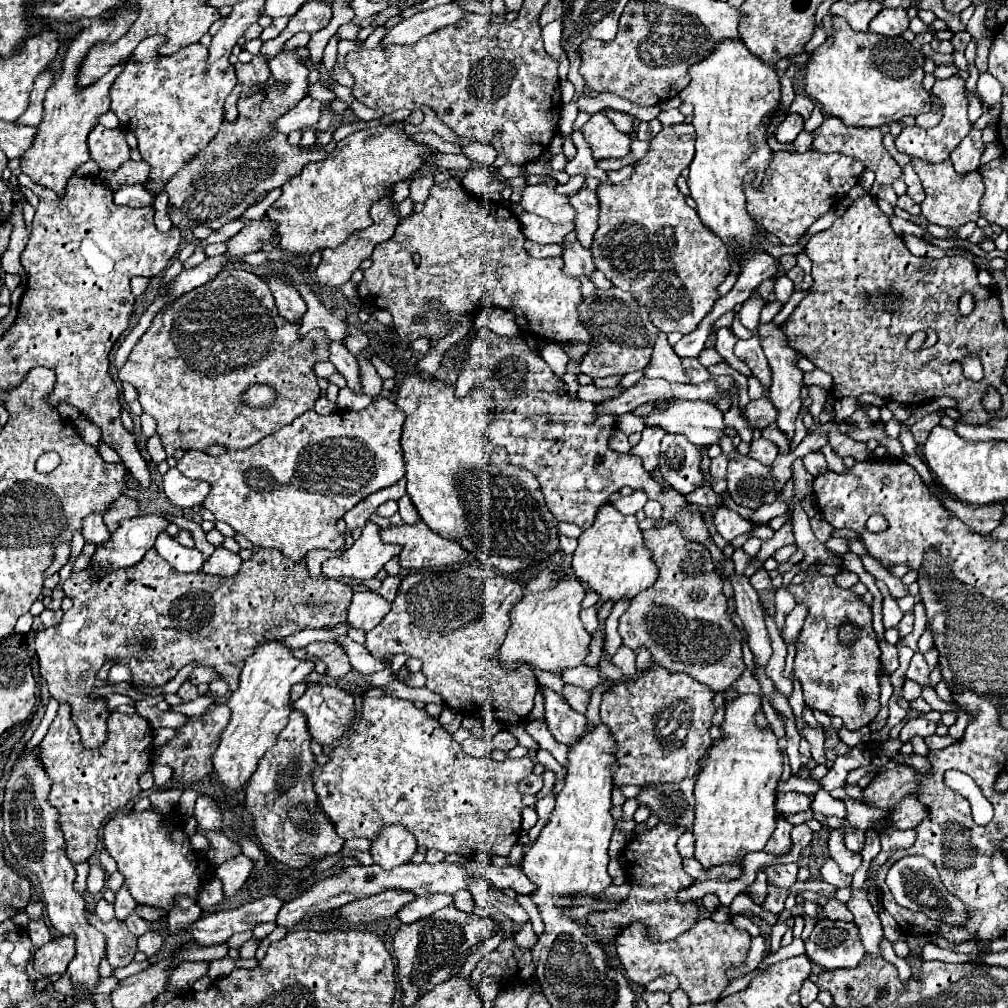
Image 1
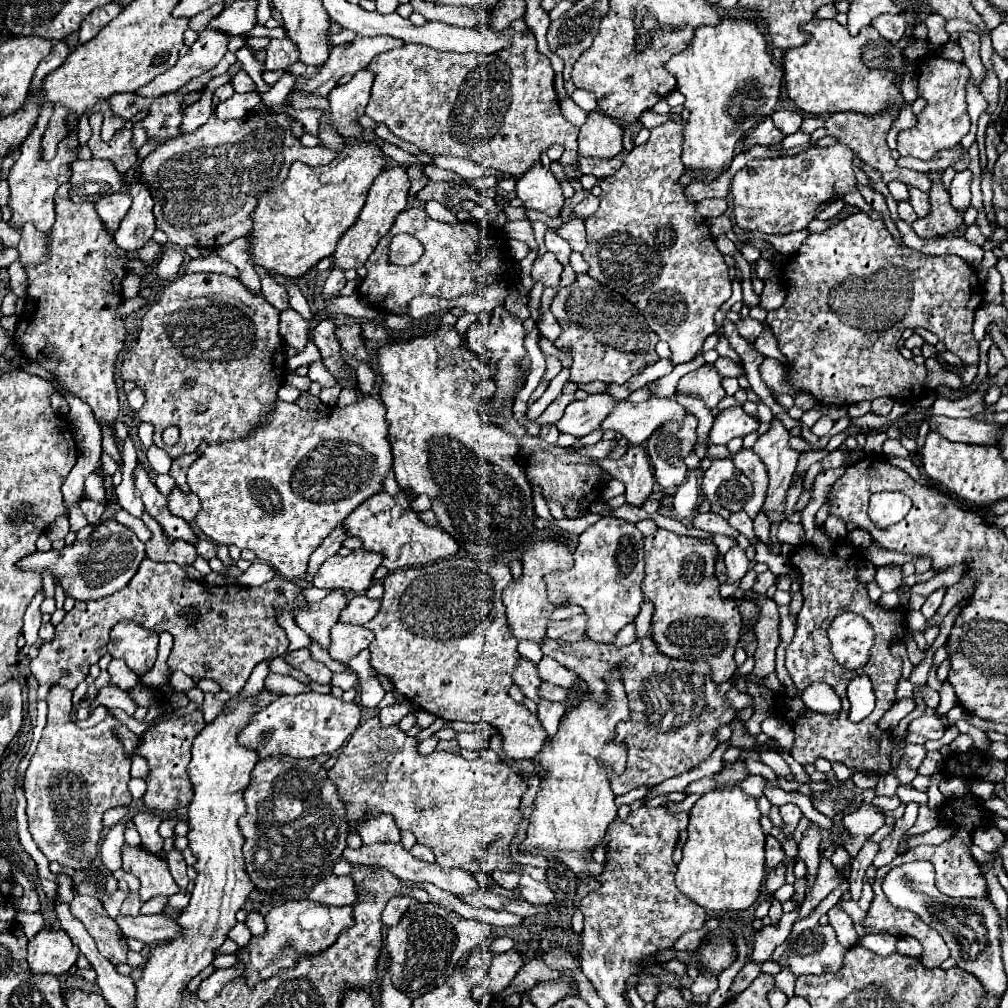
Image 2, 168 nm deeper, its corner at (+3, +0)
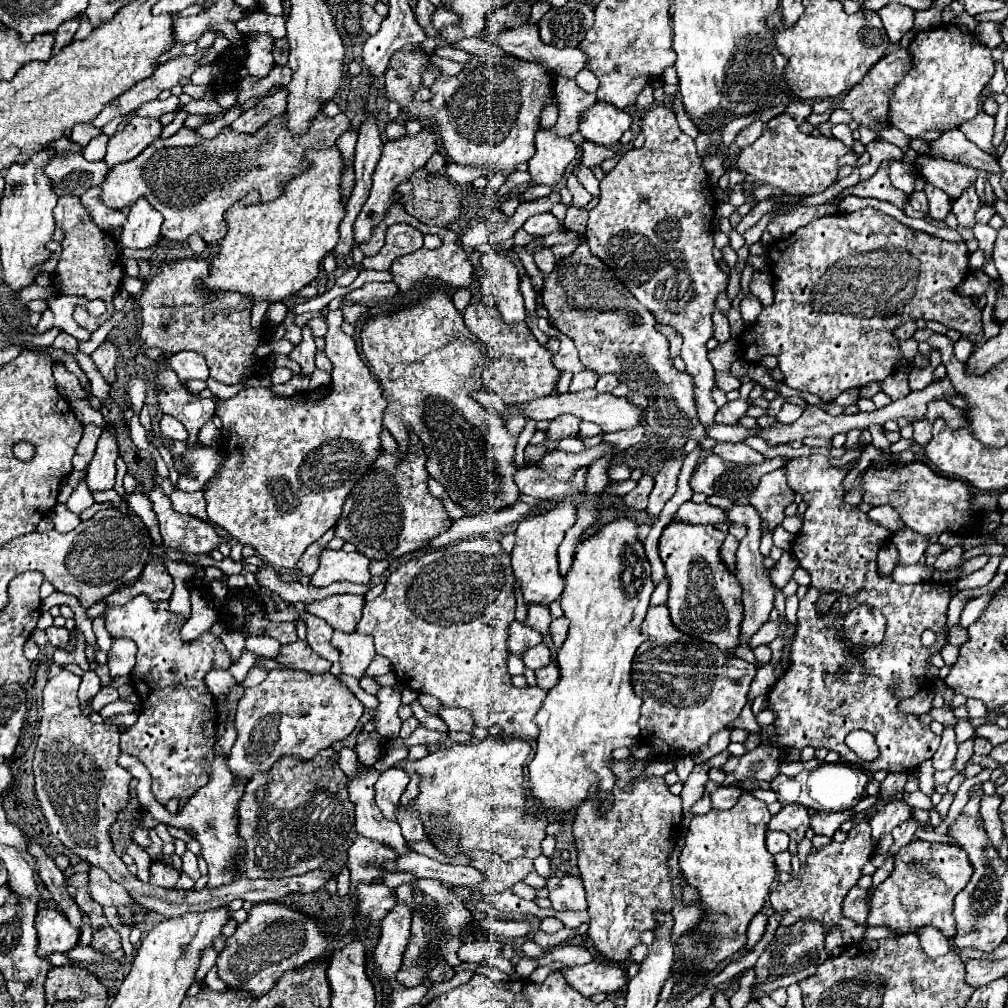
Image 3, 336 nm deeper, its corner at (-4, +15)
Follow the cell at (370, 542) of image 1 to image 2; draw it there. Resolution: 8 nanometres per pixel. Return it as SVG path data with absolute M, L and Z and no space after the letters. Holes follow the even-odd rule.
M365 548L353 550L349 556L331 556L313 576L317 588L347 588L351 592L363 592L371 586L375 570L381 566L383 556Z

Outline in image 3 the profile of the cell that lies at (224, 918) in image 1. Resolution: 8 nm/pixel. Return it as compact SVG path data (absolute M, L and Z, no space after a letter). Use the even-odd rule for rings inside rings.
M94 865L88 869L88 893L102 907L134 905L132 897L128 897L128 891L124 891L120 883L114 883L100 867L94 867Z

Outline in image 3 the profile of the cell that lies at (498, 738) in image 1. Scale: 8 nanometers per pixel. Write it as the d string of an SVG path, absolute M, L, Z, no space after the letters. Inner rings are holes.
M440 707L438 717L448 725L450 731L468 731L470 733L474 727L474 721L472 721L472 717L468 717L468 711L460 709L460 707Z

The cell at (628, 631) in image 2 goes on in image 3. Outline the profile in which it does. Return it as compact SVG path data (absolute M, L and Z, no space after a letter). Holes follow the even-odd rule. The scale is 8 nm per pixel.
M662 579L652 593L652 605L660 605L666 601L668 601L668 579Z

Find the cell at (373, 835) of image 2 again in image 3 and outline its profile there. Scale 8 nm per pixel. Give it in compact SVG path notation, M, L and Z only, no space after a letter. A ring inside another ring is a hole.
M398 767L386 769L380 775L380 779L376 781L376 805L382 809L384 817L394 819L396 805L400 803L400 797L406 791L408 781L410 781L408 773Z

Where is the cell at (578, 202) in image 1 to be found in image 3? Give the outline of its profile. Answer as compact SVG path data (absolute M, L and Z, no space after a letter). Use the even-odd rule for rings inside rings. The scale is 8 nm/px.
M578 165L576 169L576 177L578 177L578 181L580 181L580 185L588 191L588 193L592 193L592 195L598 195L600 193L600 183L598 183L598 179L594 177L594 173L588 169L588 167L584 167L584 165Z

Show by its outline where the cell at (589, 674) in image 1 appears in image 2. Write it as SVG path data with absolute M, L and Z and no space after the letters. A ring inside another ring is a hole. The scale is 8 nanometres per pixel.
M543 656L543 660L537 664L537 670L539 670L539 676L543 682L551 682L551 684L557 684L563 688L571 688L577 680L577 674L573 670L565 668L563 664L559 664L557 660L553 660L549 656Z

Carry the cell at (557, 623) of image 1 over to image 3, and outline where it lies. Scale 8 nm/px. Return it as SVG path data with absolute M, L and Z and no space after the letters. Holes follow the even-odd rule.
M572 499L560 501L554 509L542 511L536 515L524 517L516 527L516 543L510 553L514 577L522 583L522 595L526 605L530 603L552 603L560 599L564 591L564 579L558 573L558 557L556 549L564 539L564 533L576 521L576 503Z

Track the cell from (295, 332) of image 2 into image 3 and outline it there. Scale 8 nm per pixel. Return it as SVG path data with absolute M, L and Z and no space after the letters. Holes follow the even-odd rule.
M304 325L302 327L302 343L296 345L288 357L300 365L300 375L312 375L312 371L316 369L314 355L316 355L316 345L314 345L312 331Z

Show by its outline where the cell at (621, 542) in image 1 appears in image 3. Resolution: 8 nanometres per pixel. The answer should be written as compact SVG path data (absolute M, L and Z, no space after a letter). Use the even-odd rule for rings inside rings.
M616 519L604 525L594 537L580 541L576 547L576 561L566 577L566 587L562 593L562 611L570 621L568 639L558 649L558 669L560 679L548 691L544 703L534 715L536 725L540 727L538 735L538 751L530 761L530 783L532 797L546 809L570 811L578 807L584 799L588 799L590 787L596 783L600 787L598 797L604 799L602 811L608 809L614 785L614 773L608 769L610 753L618 747L632 747L640 739L638 720L642 699L634 693L630 683L630 665L636 649L646 641L641 625L646 617L650 595L654 589L650 563L644 553L644 545L636 541L638 525L632 519Z

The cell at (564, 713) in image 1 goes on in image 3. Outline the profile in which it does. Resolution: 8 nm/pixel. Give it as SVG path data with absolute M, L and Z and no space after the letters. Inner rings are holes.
M514 621L508 627L508 651L510 653L520 655L520 653L524 653L524 649L538 645L538 643L542 643L542 635L536 629L530 629L528 625L524 625L520 621Z

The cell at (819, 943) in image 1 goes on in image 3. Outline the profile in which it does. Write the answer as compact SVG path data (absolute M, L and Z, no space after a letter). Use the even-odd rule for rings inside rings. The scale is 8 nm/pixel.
M808 923L808 925L792 925L792 929L776 929L774 939L764 949L764 953L756 961L756 981L754 989L750 993L750 999L760 999L770 995L776 989L786 989L792 983L798 983L806 977L810 977L818 965L826 961L826 949L824 949L824 929L822 925Z

